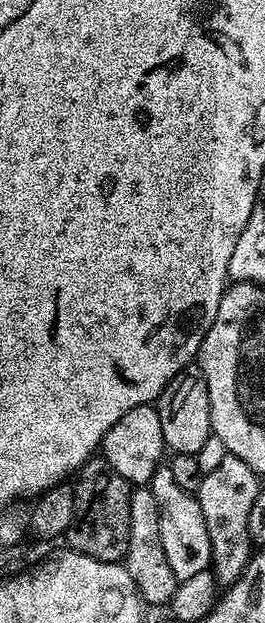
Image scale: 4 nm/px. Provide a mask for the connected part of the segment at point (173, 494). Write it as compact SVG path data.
M160 465L152 476L149 489L157 496L157 512L161 524L161 548L165 548L165 560L169 560L169 568L173 568L173 576L179 582L189 580L189 576L197 576L197 572L205 572L211 564L209 548L209 532L205 532L205 516L201 516L201 504L195 494L185 492L185 488L177 488L177 480L173 480L170 465Z

